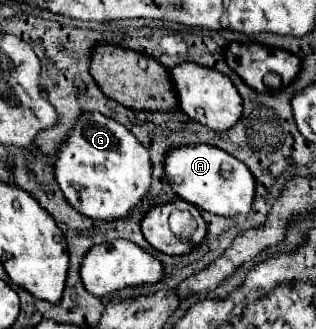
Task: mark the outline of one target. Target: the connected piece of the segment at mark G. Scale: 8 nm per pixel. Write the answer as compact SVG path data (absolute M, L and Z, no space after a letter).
M85 113L59 151L55 179L65 199L79 213L95 221L115 221L129 215L145 199L153 183L153 165L149 151L141 147L127 127L101 113Z

